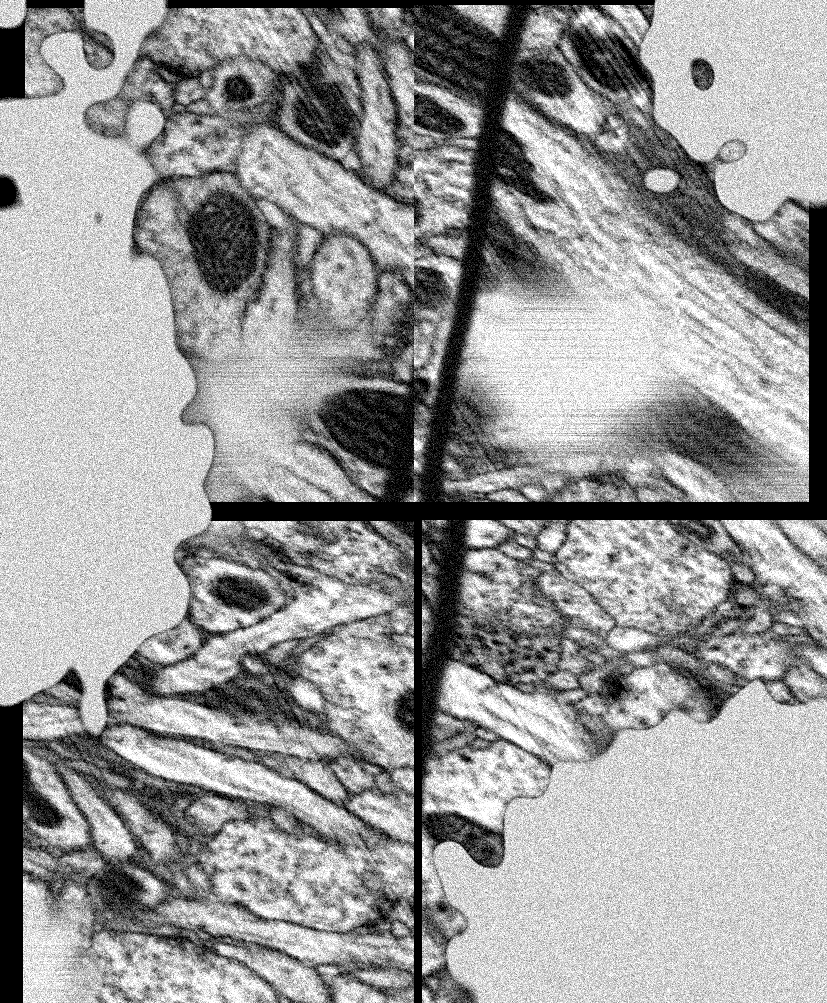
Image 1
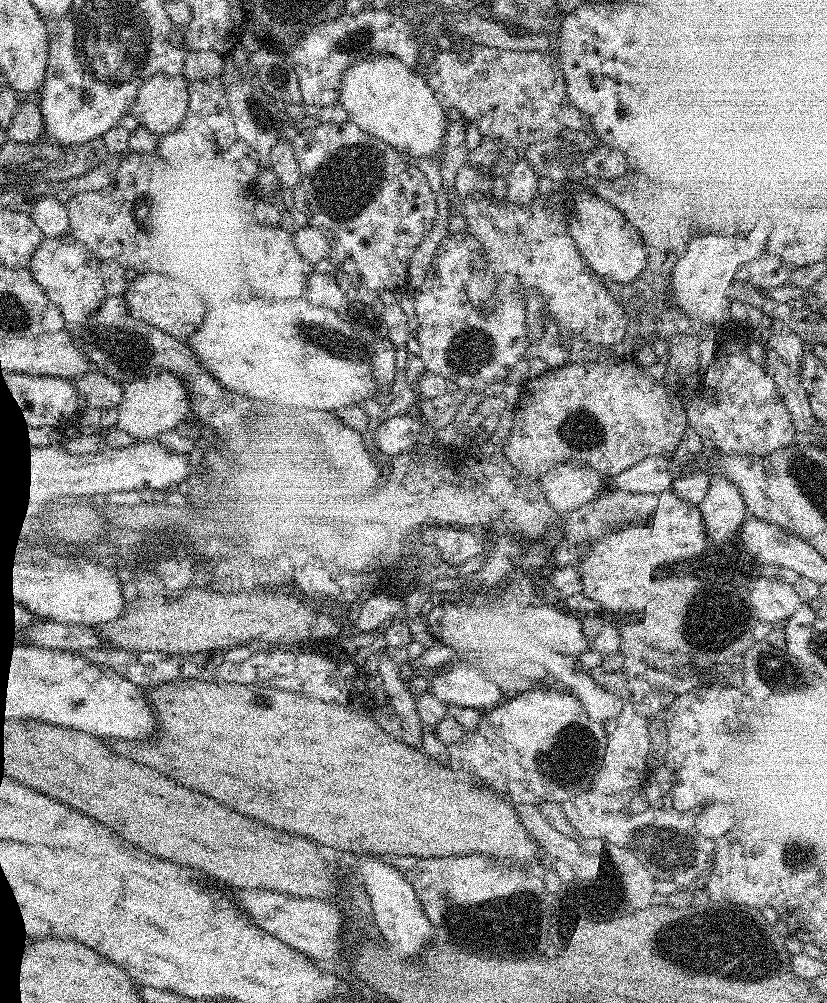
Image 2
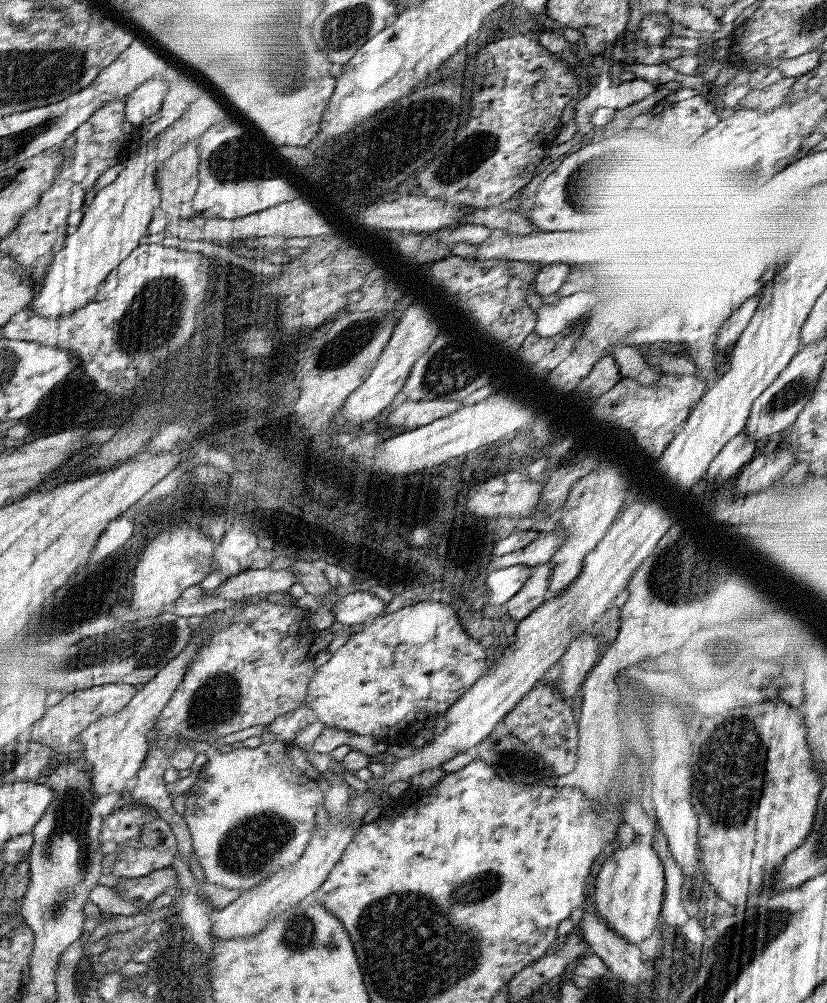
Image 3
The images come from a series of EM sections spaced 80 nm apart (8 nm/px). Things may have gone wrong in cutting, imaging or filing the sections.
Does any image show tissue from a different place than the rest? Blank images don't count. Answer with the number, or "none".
2

